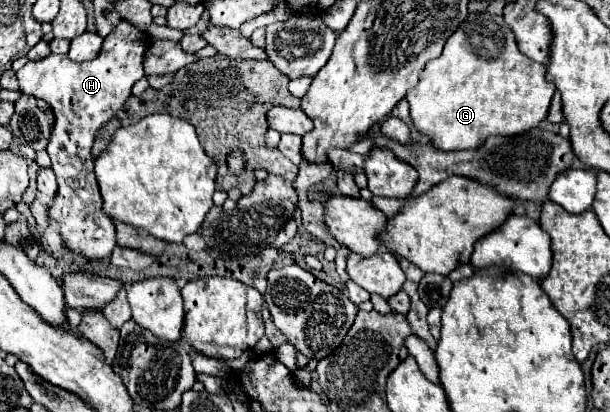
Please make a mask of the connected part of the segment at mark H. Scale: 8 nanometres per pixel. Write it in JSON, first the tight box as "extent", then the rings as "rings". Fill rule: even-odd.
{"extent":[16,20,148,260],"rings":[[[120,20],[120,24],[114,28],[114,32],[110,32],[104,38],[104,44],[102,44],[102,50],[100,50],[98,58],[94,58],[90,62],[76,64],[66,54],[50,54],[42,60],[28,62],[26,66],[22,66],[16,72],[20,90],[24,94],[32,94],[36,98],[46,100],[52,106],[54,116],[56,116],[46,152],[52,160],[52,170],[58,178],[58,192],[54,196],[54,202],[48,206],[46,214],[60,224],[60,236],[62,236],[66,248],[74,250],[74,252],[80,252],[88,260],[104,260],[106,256],[110,256],[110,252],[116,246],[114,222],[106,214],[102,214],[102,198],[100,198],[100,190],[98,190],[96,176],[94,176],[92,144],[96,140],[98,130],[106,122],[110,122],[110,118],[114,118],[114,114],[130,98],[130,90],[132,90],[134,82],[138,82],[144,76],[144,54],[146,54],[146,50],[148,50],[148,34],[142,32],[140,28],[136,28],[134,24],[130,24],[126,20]]]}

